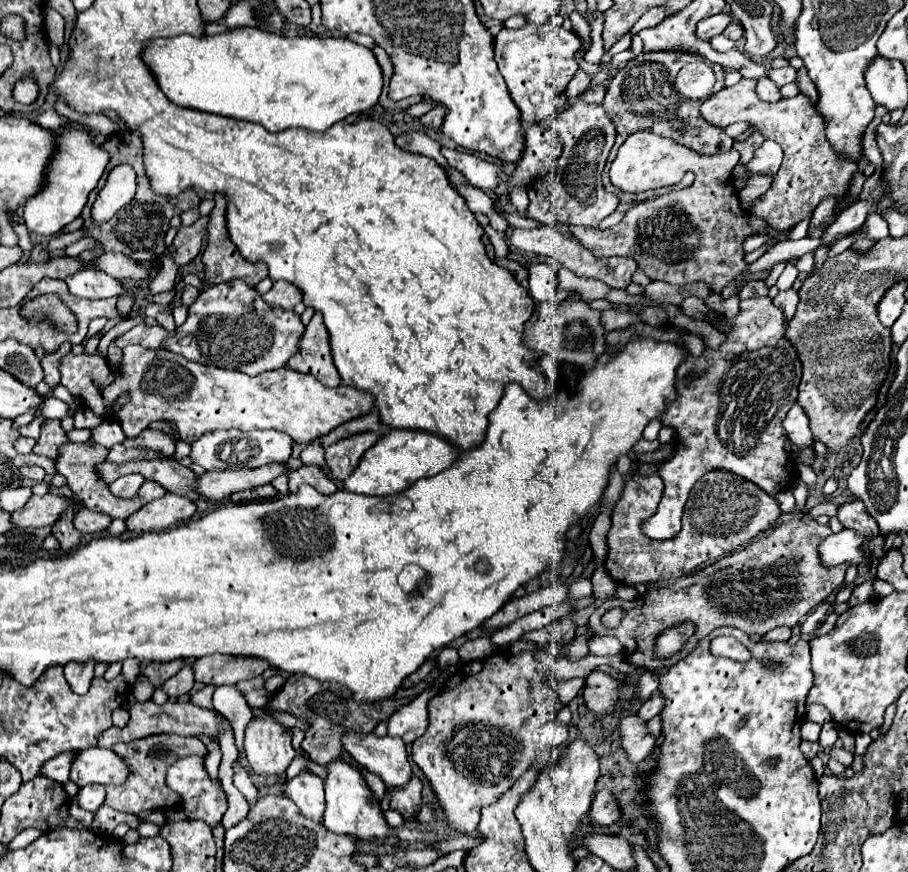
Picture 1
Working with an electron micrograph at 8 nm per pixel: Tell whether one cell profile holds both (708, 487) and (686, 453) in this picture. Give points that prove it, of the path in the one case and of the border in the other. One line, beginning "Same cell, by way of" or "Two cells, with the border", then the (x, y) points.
Two cells, with the border (682, 517), (691, 490), (693, 490), (695, 484), (704, 475), (707, 475), (707, 472), (725, 471), (747, 480)

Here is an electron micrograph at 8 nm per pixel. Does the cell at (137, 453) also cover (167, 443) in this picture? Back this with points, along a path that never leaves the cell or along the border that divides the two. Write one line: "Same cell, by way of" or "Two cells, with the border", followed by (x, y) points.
Two cells, with the border (123, 444), (126, 447), (145, 447), (160, 450), (162, 453), (165, 453), (170, 457)

